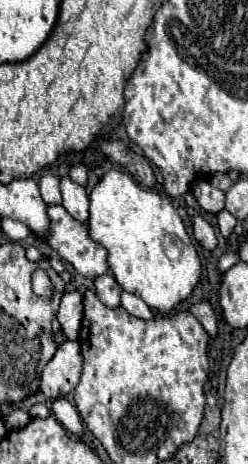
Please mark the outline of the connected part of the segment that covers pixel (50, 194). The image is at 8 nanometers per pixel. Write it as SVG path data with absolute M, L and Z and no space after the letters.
M44 171L40 179L40 193L46 205L60 205L62 195L60 195L60 179L54 177L50 171Z

